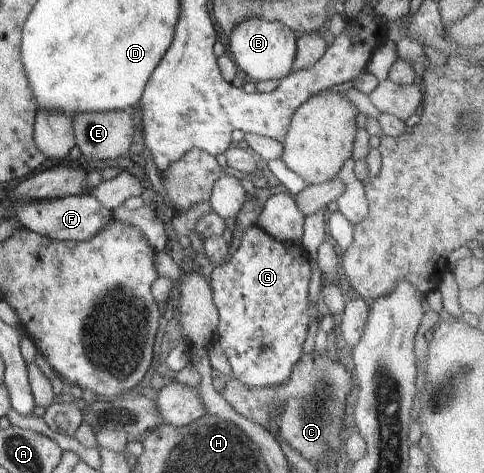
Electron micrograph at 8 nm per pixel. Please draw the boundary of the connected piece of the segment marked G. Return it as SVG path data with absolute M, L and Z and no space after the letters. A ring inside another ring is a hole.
M257 224L250 226L237 239L231 258L210 273L210 289L219 313L217 342L230 363L234 380L248 387L274 387L289 381L292 367L300 361L308 337L310 273L307 249L294 243L282 243Z

